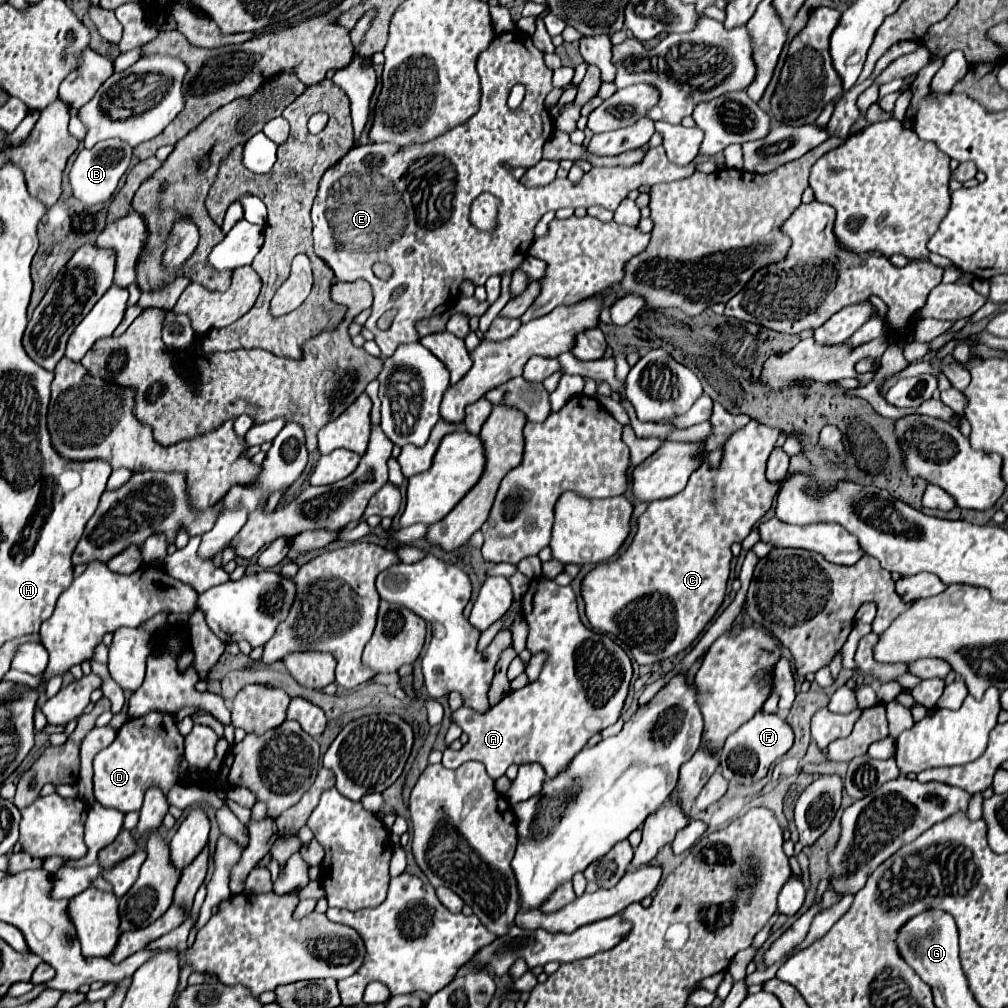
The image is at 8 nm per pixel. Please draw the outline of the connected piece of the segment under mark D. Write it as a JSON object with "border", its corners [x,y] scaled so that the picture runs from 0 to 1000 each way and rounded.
{"border":[[[148,707],[142,713],[128,713],[118,723],[114,735],[106,743],[98,745],[92,753],[92,763],[94,763],[92,787],[96,797],[108,803],[116,803],[120,807],[138,805],[142,797],[142,789],[148,781],[158,779],[166,787],[176,777],[176,761],[180,755],[180,747],[182,747],[182,733],[180,729],[176,729],[176,717],[170,707]]]}

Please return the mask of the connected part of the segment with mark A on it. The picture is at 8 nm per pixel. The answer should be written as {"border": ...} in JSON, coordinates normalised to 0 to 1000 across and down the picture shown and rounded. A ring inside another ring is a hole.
{"border":[[[543,572],[527,574],[525,584],[517,594],[517,604],[519,604],[519,614],[525,620],[523,644],[527,646],[527,650],[543,648],[543,654],[535,668],[535,674],[531,678],[521,680],[515,686],[505,686],[481,709],[473,709],[471,705],[465,705],[465,701],[453,703],[447,711],[459,723],[459,727],[463,727],[465,735],[455,745],[439,747],[439,759],[443,763],[453,763],[463,755],[475,755],[481,759],[485,771],[493,773],[493,771],[501,769],[503,761],[509,757],[511,759],[535,757],[541,763],[541,769],[545,773],[549,773],[564,761],[568,751],[582,739],[582,735],[590,727],[596,727],[600,721],[608,719],[614,713],[618,695],[624,686],[626,670],[628,670],[626,654],[606,634],[602,634],[600,630],[588,628],[586,624],[582,624],[576,618],[568,584],[557,582]]]}

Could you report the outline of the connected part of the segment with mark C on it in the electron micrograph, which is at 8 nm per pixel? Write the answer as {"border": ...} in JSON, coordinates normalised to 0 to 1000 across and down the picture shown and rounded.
{"border":[[[743,418],[741,424],[737,424],[735,428],[731,428],[719,441],[717,441],[717,453],[715,453],[715,459],[713,463],[705,463],[701,457],[697,457],[697,461],[686,471],[682,483],[674,489],[674,491],[668,491],[668,493],[662,493],[662,495],[654,495],[654,497],[648,497],[644,499],[644,505],[634,513],[634,527],[626,539],[626,543],[610,557],[606,559],[594,559],[588,566],[584,566],[576,578],[576,590],[580,594],[580,600],[582,600],[582,614],[588,622],[588,626],[596,626],[596,628],[606,628],[610,630],[612,634],[616,634],[618,638],[622,638],[622,644],[624,644],[624,652],[634,660],[652,660],[672,648],[676,648],[678,644],[682,644],[691,632],[693,628],[701,622],[701,618],[707,614],[707,610],[711,608],[711,604],[715,602],[717,598],[717,592],[719,592],[719,586],[721,586],[721,574],[723,574],[723,559],[725,559],[725,541],[729,537],[737,537],[745,525],[751,521],[751,517],[765,505],[765,499],[767,499],[767,493],[771,489],[771,481],[767,479],[759,479],[759,459],[763,455],[763,449],[767,447],[767,441],[771,438],[775,430],[771,430],[769,426],[765,424],[759,424],[751,418]]]}

